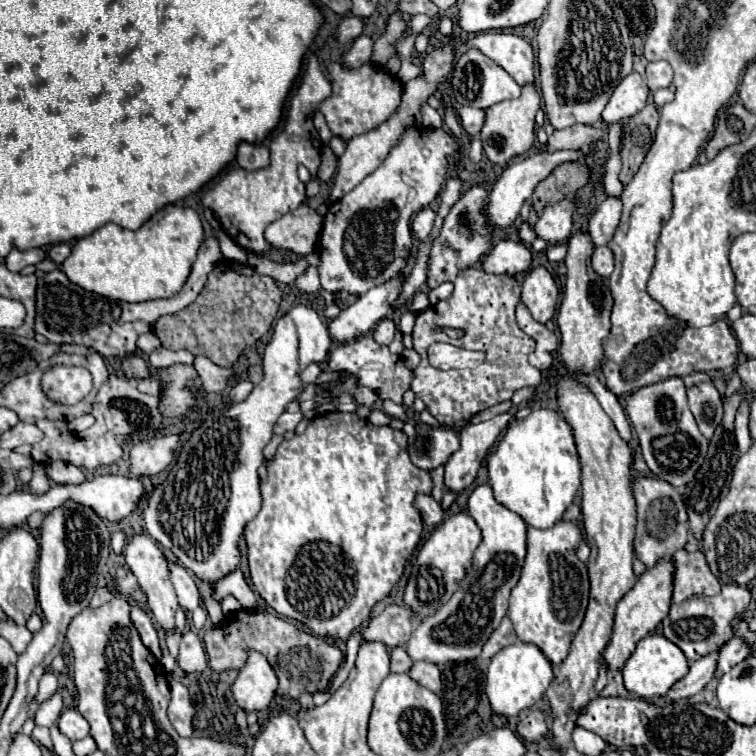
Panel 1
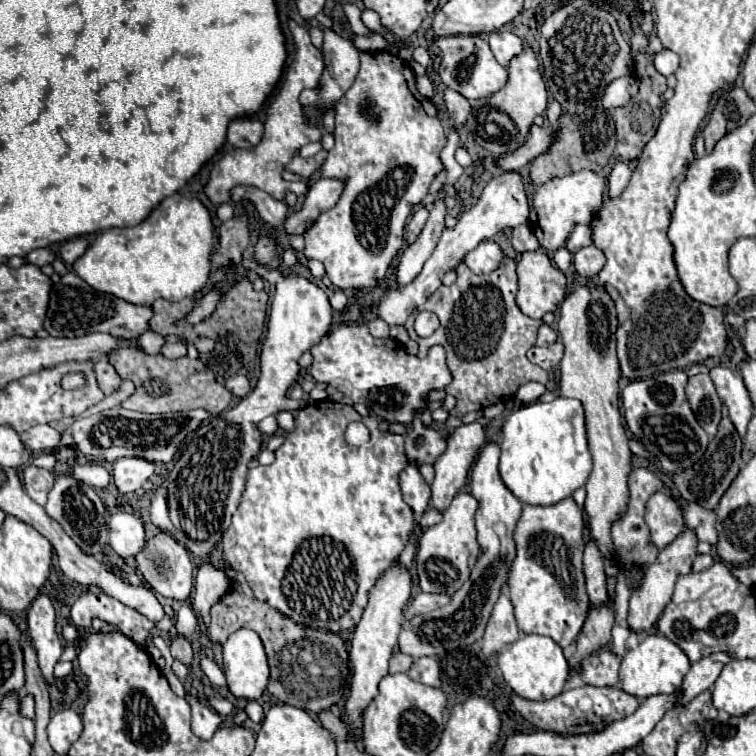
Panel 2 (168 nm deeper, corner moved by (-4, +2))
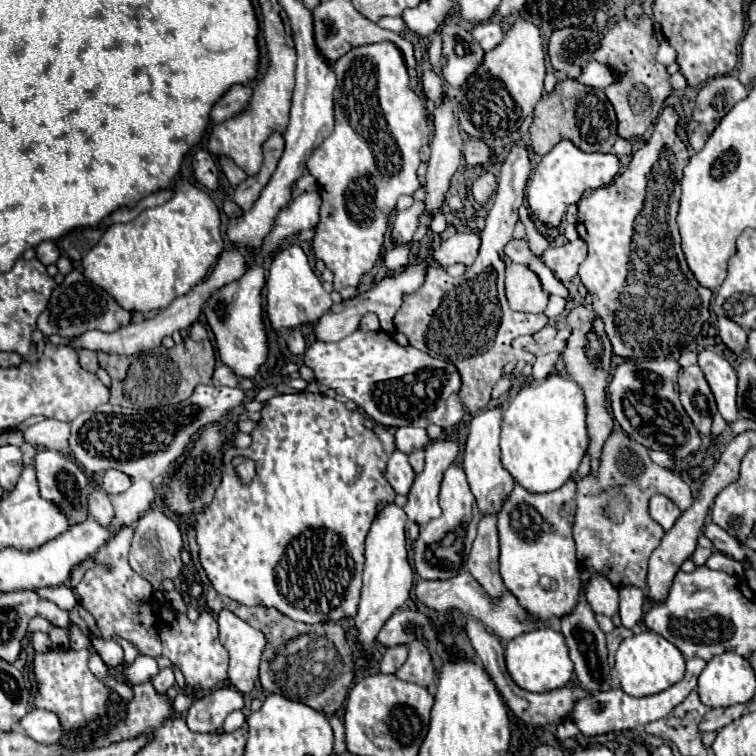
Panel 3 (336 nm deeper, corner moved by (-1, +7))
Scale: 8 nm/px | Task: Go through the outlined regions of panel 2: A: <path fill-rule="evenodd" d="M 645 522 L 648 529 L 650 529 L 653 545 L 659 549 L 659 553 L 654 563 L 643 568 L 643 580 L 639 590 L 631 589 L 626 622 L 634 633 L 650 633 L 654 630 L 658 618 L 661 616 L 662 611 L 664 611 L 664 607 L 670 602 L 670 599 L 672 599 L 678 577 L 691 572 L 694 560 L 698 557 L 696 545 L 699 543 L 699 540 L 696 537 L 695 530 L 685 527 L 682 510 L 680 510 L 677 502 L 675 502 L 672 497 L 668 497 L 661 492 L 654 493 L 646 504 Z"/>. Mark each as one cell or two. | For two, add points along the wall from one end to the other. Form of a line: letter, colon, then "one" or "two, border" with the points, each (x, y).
A: two, border (684, 526), (673, 540), (659, 550)

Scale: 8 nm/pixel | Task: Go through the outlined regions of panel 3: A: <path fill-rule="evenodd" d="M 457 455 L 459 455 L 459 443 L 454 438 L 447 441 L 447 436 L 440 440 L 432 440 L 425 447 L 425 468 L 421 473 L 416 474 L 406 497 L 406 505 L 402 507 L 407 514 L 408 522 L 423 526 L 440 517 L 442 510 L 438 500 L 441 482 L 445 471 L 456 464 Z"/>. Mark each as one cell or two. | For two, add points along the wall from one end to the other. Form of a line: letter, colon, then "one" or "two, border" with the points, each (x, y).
A: one

